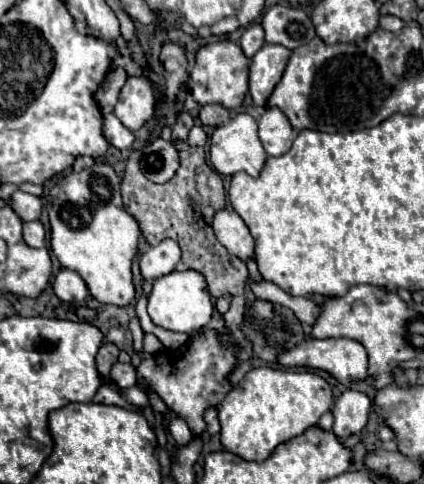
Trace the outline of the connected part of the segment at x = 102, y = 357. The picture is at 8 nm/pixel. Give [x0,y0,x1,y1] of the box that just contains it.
[95,342,119,376]

